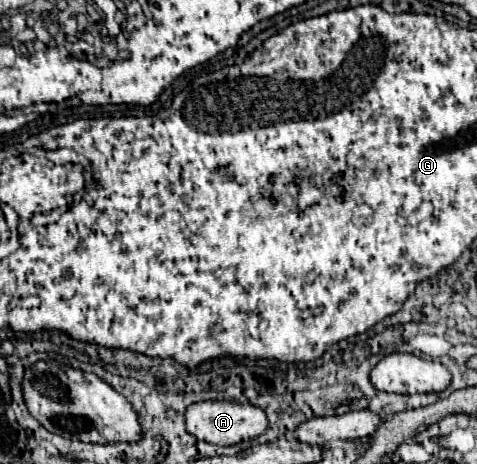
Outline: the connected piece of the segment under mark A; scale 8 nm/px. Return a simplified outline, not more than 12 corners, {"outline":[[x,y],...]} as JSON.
{"outline":[[226,400],[186,408],[186,430],[212,444],[264,432],[262,408]]}

